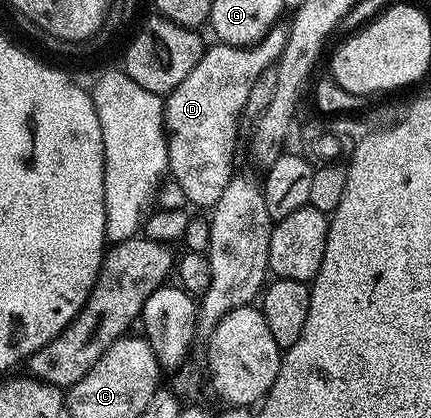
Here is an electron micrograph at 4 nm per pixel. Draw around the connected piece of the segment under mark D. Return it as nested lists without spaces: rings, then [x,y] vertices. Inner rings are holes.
[[[283,26],[272,27],[264,39],[255,43],[253,47],[232,47],[228,43],[217,42],[216,47],[209,46],[204,55],[190,69],[186,81],[179,83],[166,97],[164,105],[164,129],[168,141],[168,171],[171,182],[182,185],[182,193],[186,193],[191,206],[215,207],[218,197],[222,197],[222,189],[234,177],[232,158],[236,155],[236,134],[240,131],[246,97],[250,97],[250,89],[254,81],[262,77],[268,67],[273,66],[284,52],[288,40],[287,30]]]

